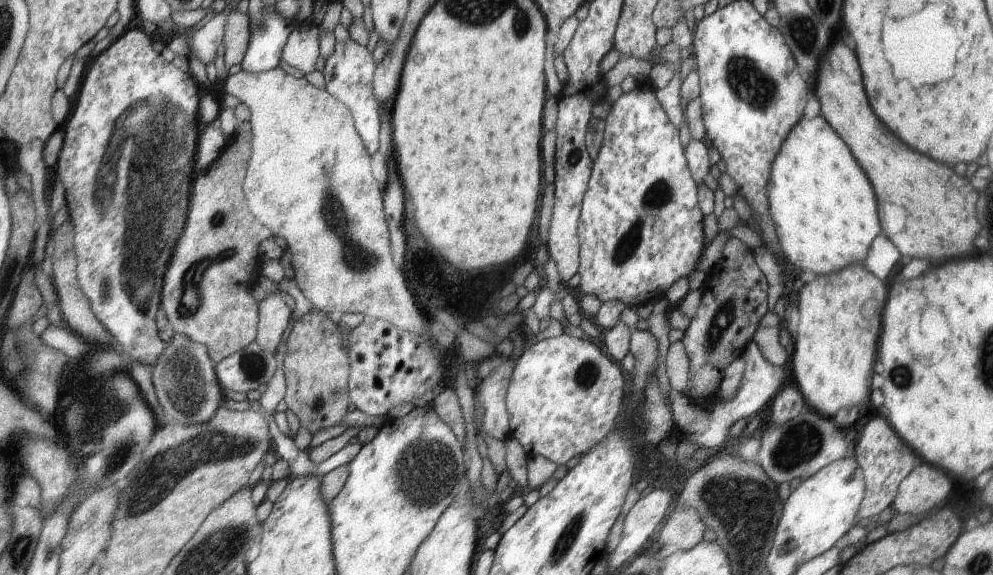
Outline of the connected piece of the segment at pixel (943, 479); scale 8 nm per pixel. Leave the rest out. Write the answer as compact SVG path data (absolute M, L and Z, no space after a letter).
M923 462L900 482L891 506L898 513L924 515L936 502L940 505L950 488L952 482L944 470Z

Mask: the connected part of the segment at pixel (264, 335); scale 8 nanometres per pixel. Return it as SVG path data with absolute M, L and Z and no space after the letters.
M278 288L268 297L260 302L260 322L257 328L256 342L274 353L284 330L288 328L288 320L290 320L290 308L284 304L282 300L283 292Z

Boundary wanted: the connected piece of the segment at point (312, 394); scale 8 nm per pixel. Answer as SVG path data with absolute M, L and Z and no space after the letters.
M316 308L296 320L288 334L282 366L288 385L284 402L298 416L300 426L308 428L312 434L321 428L338 426L351 404L348 400L350 360L340 338L336 324Z

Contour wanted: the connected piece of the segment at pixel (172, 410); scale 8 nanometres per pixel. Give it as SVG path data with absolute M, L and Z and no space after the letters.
M174 331L165 352L154 364L152 383L167 419L176 424L204 424L217 414L224 401L224 392L216 376L215 362L206 344L198 344L185 333Z

